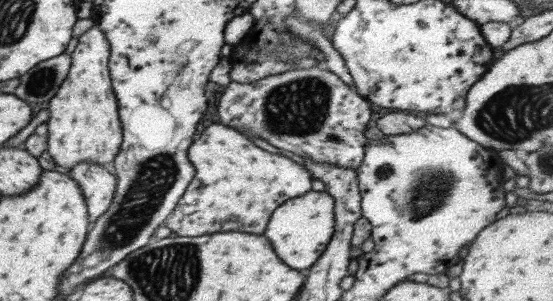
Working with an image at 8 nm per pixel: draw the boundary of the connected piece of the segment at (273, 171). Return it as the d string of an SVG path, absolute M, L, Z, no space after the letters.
M205 83L203 94L207 97L207 109L193 133L194 137L199 137L194 139L187 151L187 157L195 167L195 179L185 187L183 195L162 225L181 237L197 237L219 231L261 235L265 231L271 211L279 207L279 203L311 191L312 177L305 166L287 157L267 153L255 147L235 129L217 125L217 103L225 86L217 87L219 89L215 91L207 91Z

